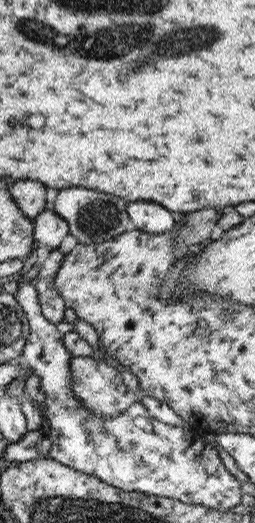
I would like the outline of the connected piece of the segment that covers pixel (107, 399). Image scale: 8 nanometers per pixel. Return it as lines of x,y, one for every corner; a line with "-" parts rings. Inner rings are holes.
72,357
69,367
69,388
71,394
89,413
100,415
118,415
126,411
137,399
132,391
122,382
122,376
116,369
107,365
105,361
94,360
88,357

